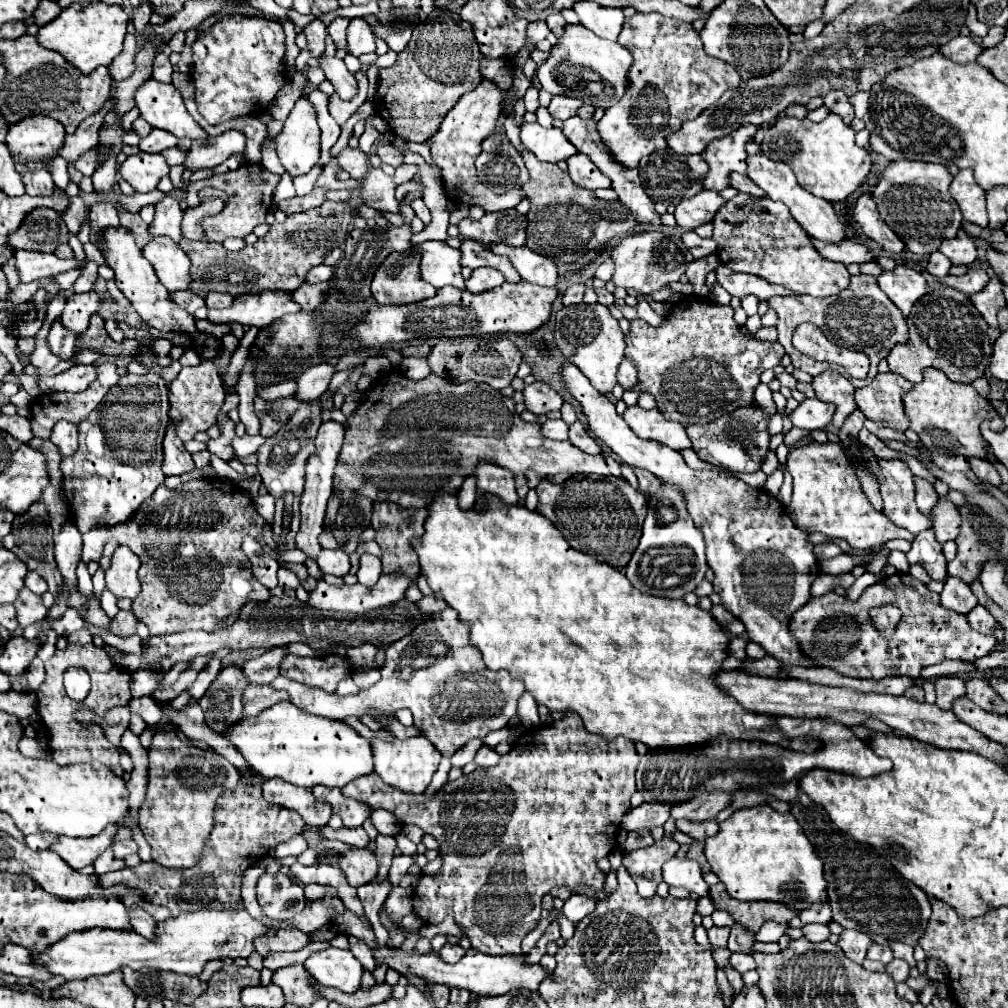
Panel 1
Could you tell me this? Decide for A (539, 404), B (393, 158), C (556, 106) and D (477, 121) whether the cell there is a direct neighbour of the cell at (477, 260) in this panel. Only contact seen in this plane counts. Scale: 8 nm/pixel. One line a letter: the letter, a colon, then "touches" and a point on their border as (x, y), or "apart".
A: apart
B: apart
C: apart
D: apart

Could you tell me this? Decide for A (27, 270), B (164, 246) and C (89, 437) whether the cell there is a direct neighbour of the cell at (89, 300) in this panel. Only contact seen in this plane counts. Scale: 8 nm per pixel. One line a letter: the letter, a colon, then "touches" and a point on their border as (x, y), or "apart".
A: apart
B: apart
C: apart

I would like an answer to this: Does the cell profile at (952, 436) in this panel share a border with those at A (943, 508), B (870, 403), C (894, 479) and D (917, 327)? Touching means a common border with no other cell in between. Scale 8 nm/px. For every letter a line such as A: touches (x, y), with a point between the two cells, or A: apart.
A: apart
B: touches (903, 405)
C: apart
D: touches (944, 373)

